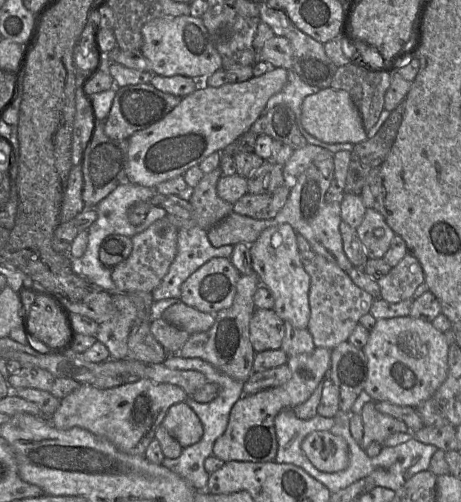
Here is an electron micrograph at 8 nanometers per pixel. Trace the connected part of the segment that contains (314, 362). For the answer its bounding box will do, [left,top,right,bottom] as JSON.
[212,347,331,462]

